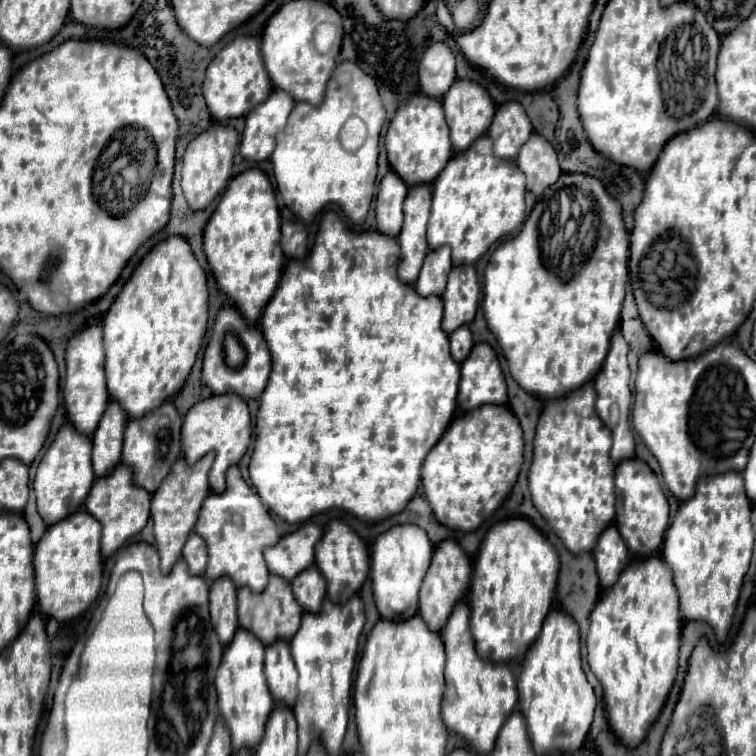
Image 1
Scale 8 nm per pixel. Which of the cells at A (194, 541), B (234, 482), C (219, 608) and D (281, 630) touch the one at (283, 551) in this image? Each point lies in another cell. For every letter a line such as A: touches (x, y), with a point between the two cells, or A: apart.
A: apart
B: touches (264, 556)
C: apart
D: touches (281, 577)

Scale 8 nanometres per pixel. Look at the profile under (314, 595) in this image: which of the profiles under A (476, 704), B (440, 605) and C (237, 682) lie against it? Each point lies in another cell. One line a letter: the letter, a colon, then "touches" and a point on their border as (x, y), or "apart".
A: apart
B: apart
C: apart

